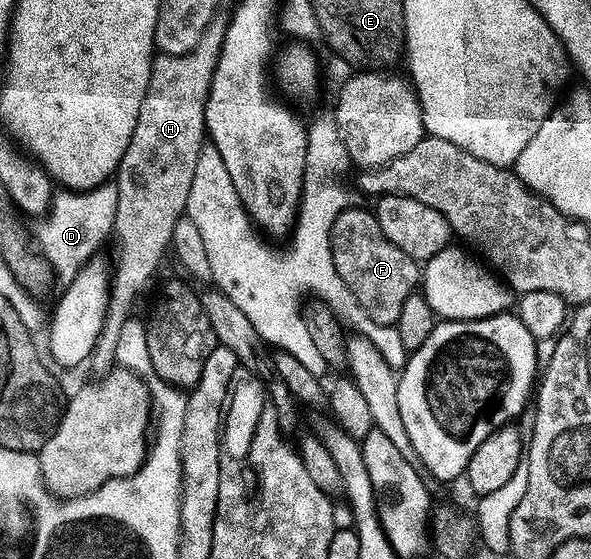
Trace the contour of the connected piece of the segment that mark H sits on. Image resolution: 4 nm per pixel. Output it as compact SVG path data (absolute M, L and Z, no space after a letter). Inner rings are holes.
M216 17L211 20L209 26L201 33L201 41L197 41L197 45L193 45L193 49L189 49L189 53L184 55L164 55L156 54L151 60L151 72L149 73L149 89L145 89L145 101L141 101L141 113L137 113L137 125L133 129L133 137L129 141L129 149L125 149L125 157L121 157L119 162L119 170L117 178L114 180L117 185L117 217L115 218L115 229L113 232L113 243L115 239L115 267L113 263L113 274L109 279L109 294L107 296L107 312L103 318L103 328L97 337L95 347L89 356L89 364L98 373L106 373L116 364L119 350L117 349L117 341L121 337L121 329L127 324L127 320L132 318L133 311L131 306L135 303L135 298L143 291L143 286L150 281L155 275L155 270L159 267L159 262L163 259L163 254L169 251L172 246L171 238L173 237L174 225L177 224L179 218L185 215L187 210L187 202L189 201L189 185L193 185L193 169L197 169L197 157L201 153L205 142L205 132L207 130L207 122L205 121L205 105L207 104L207 94L211 88L211 81L215 66L219 60L221 53L221 45L225 41L225 33L227 32L227 19Z

